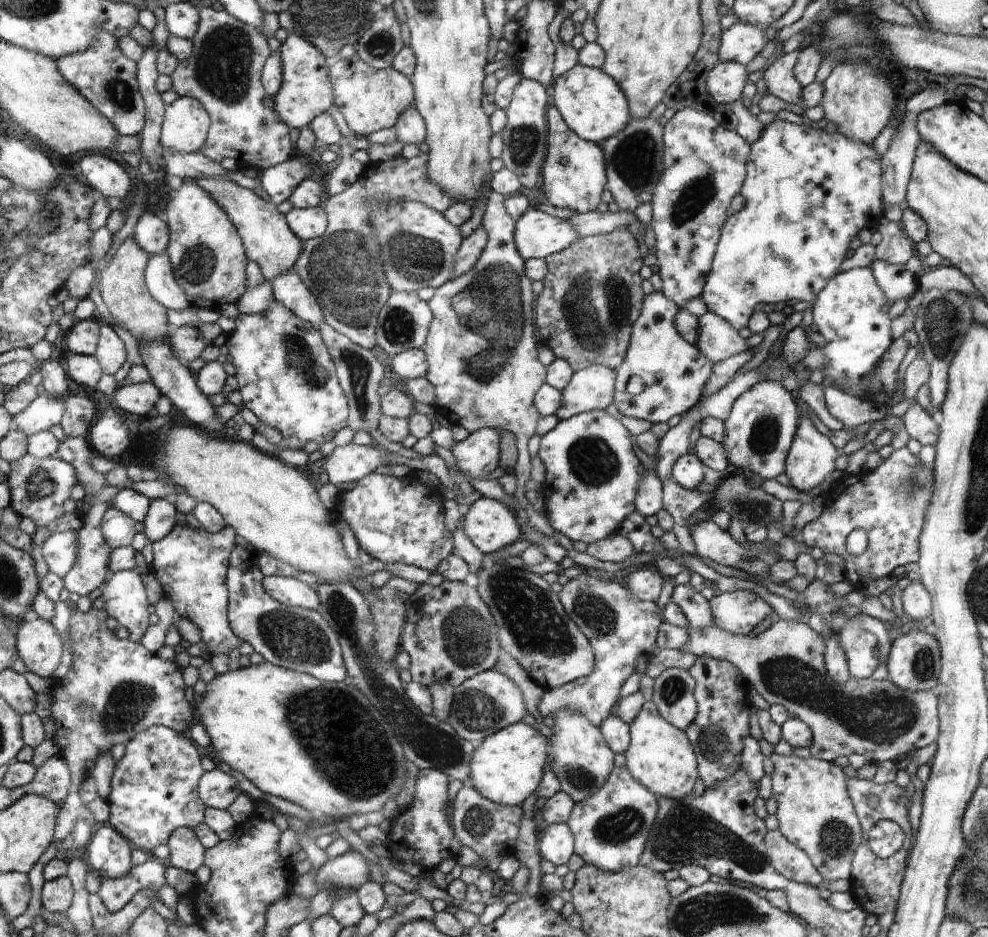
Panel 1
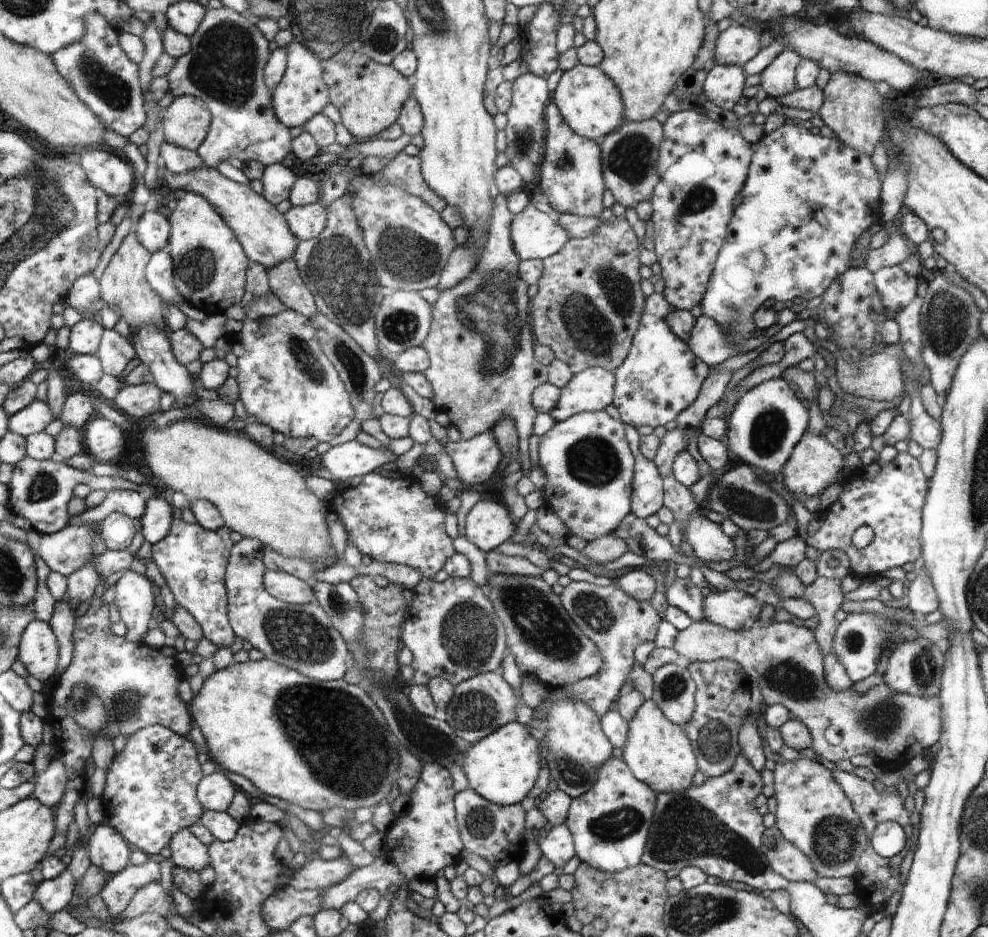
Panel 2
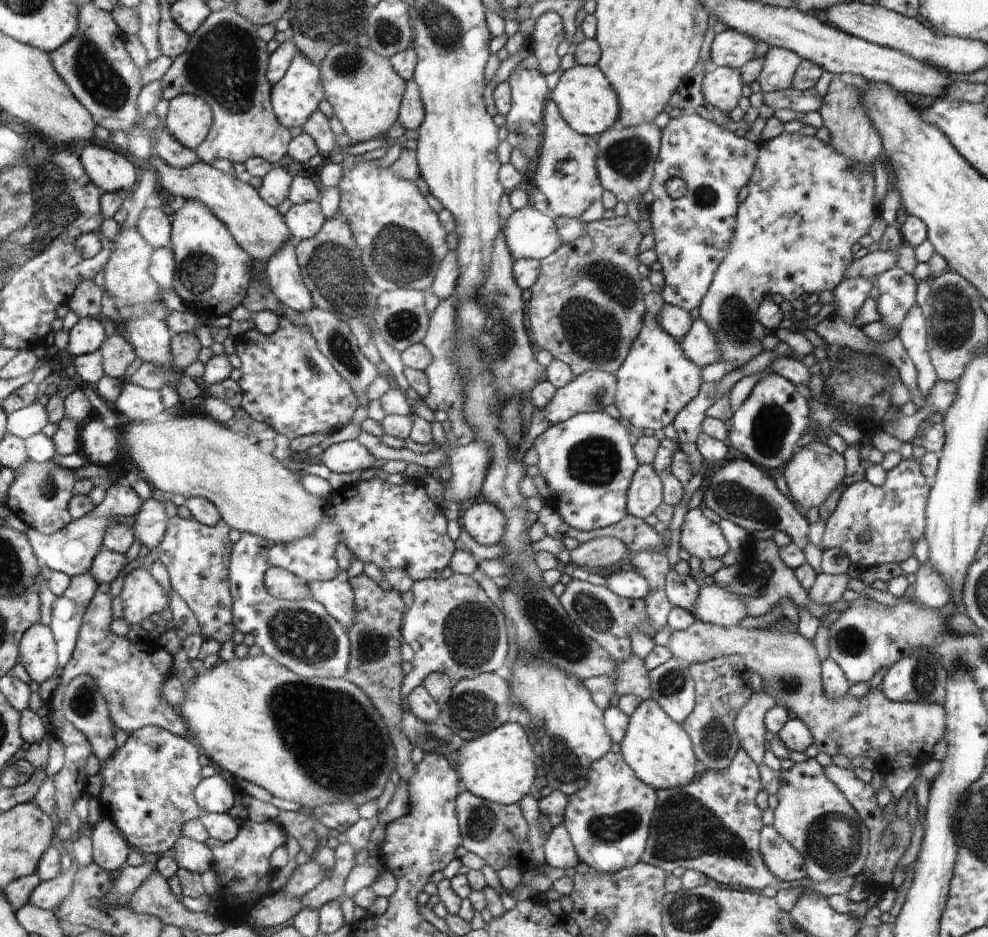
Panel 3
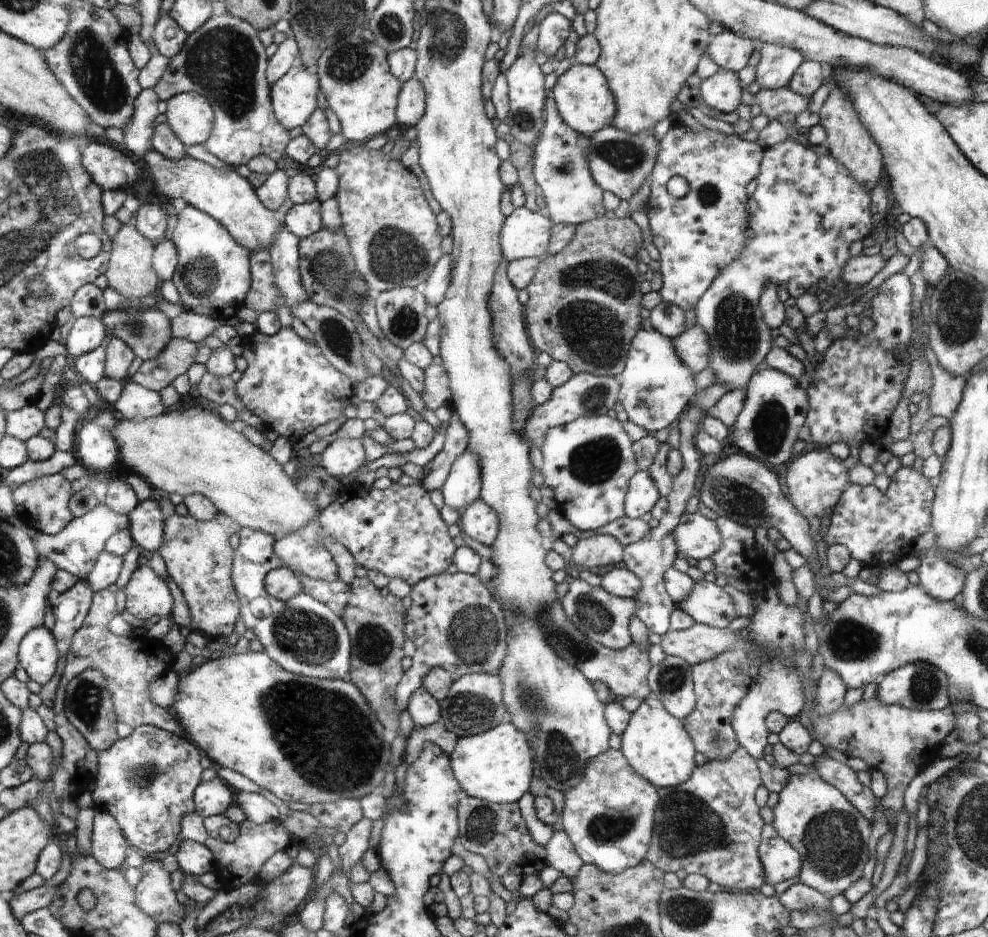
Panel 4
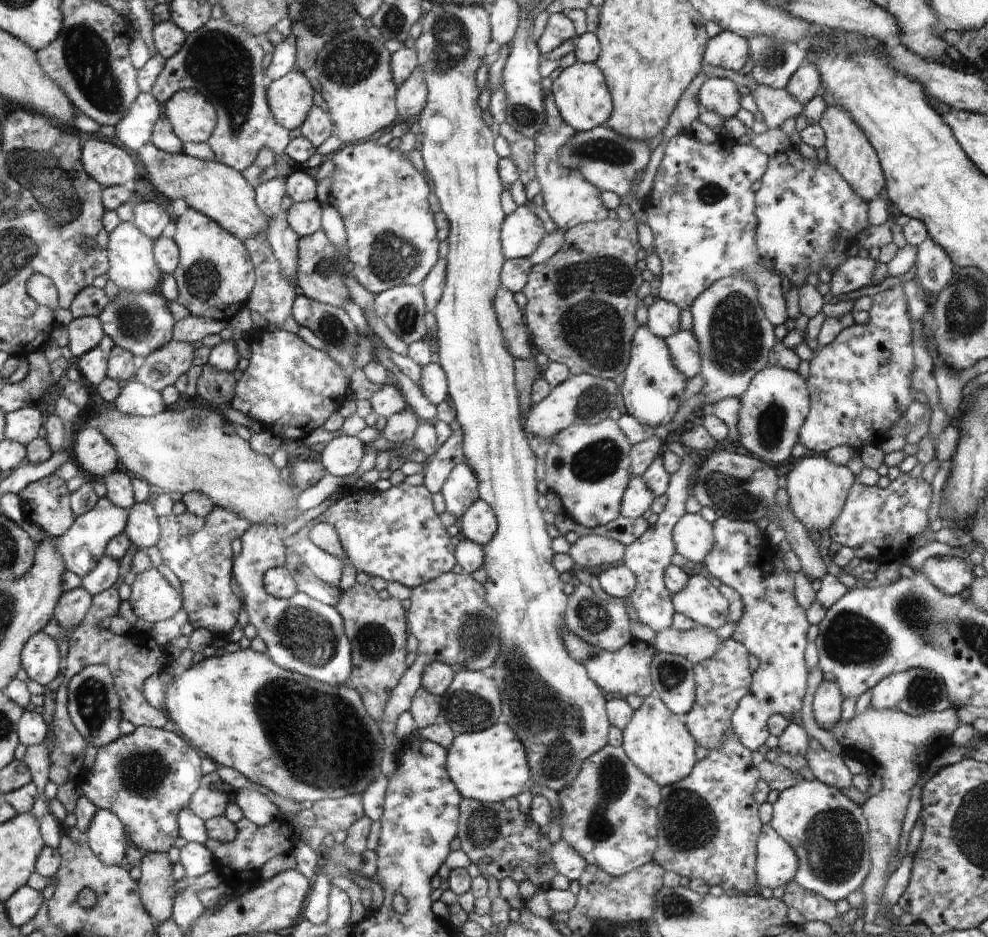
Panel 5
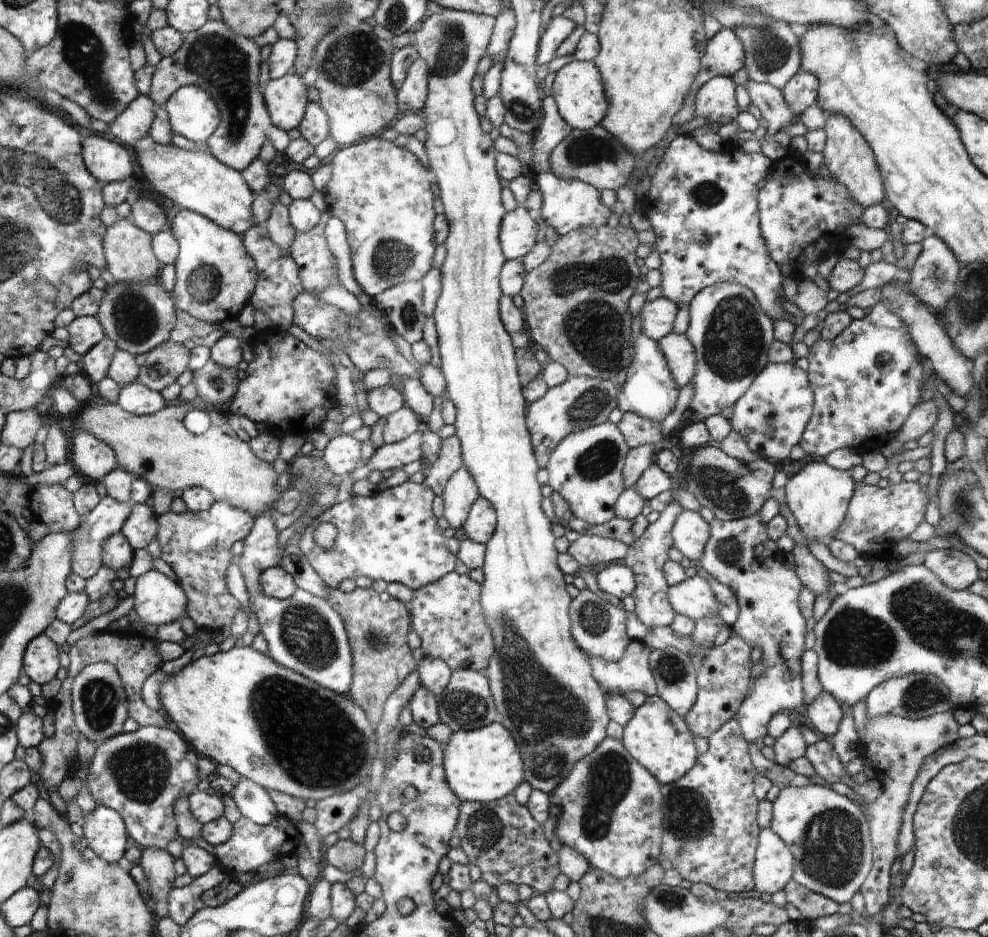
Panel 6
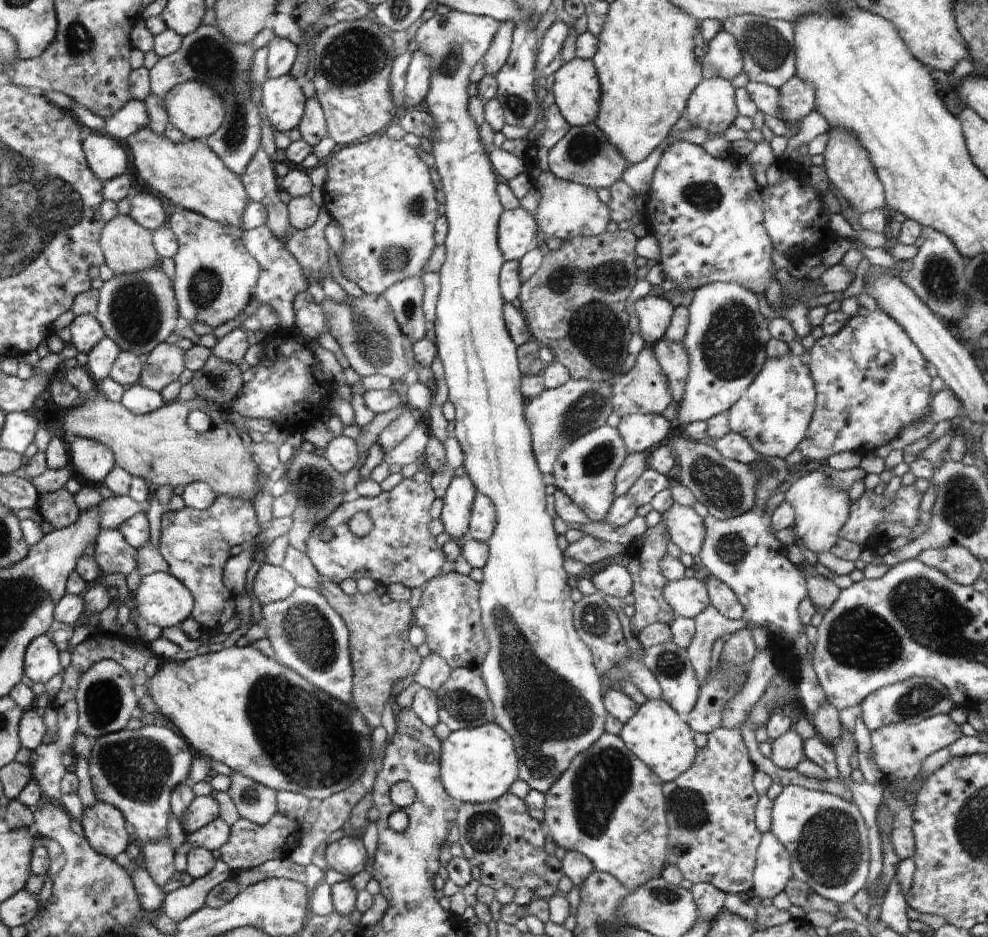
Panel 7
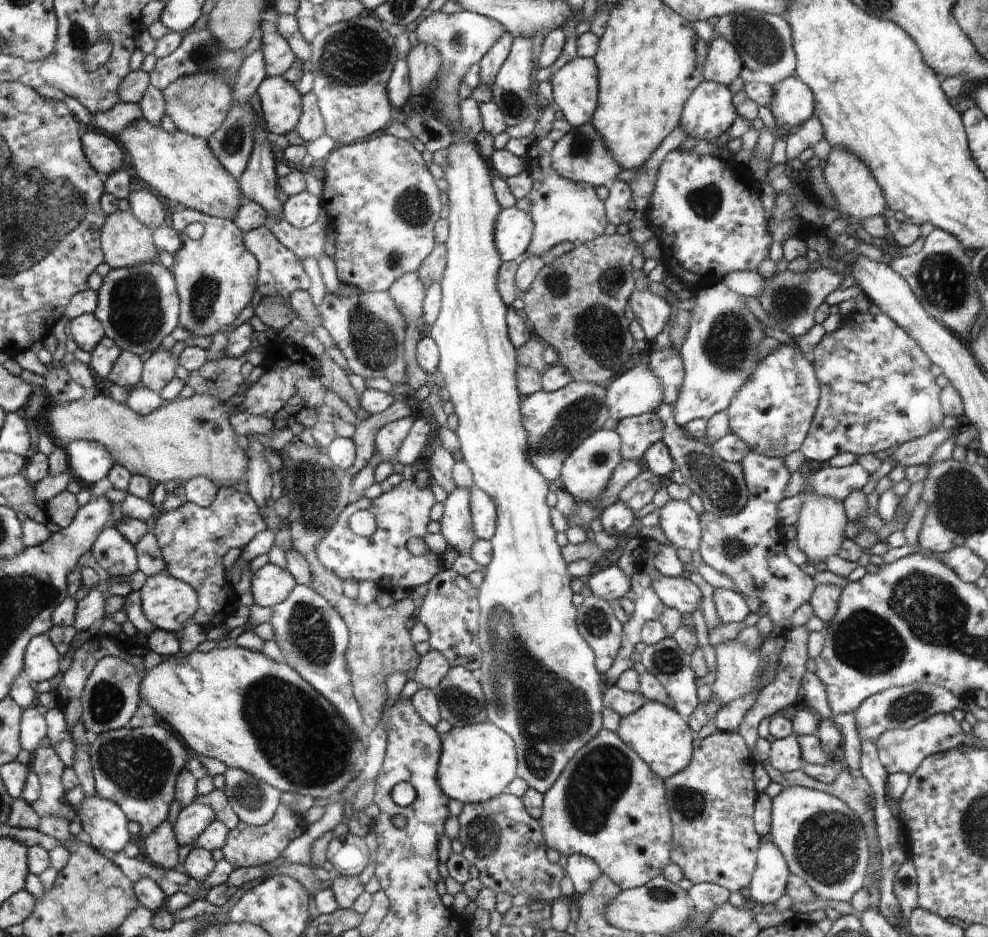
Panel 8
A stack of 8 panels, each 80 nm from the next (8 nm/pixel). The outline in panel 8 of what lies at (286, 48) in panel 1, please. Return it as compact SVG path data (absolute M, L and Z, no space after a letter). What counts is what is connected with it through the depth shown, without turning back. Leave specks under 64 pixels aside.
M284 76L263 78L257 93L268 134L282 141L284 135L299 124L300 114L303 114L303 98Z

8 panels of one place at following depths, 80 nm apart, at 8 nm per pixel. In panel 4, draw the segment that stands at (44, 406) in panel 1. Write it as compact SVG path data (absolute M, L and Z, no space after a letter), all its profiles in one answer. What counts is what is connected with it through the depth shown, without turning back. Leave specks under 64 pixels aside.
M38 404L8 412L7 415L7 434L24 442L40 435L47 426L47 411L43 411Z

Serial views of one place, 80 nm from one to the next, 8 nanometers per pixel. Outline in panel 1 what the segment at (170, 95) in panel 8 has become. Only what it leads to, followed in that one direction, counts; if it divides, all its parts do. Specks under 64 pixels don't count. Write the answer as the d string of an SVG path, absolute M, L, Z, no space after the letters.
M178 97L165 107L161 124L162 146L166 151L202 151L210 126L210 114L198 99Z

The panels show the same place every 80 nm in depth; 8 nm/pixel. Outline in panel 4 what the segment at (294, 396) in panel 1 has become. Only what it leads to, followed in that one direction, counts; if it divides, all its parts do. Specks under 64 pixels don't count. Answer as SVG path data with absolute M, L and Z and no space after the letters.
M280 327L273 335L265 335L256 330L242 342L242 356L246 358L248 366L240 380L235 382L237 395L242 400L244 408L259 416L268 430L274 431L278 436L302 438L312 432L312 428L318 428L342 416L344 408L352 404L351 378L336 370L334 365L326 360L323 350L320 350L318 345L300 338L292 327Z

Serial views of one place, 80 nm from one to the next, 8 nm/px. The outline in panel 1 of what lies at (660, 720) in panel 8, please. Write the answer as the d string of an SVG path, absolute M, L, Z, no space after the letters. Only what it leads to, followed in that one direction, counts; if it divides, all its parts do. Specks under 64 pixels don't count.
M652 700L644 701L629 727L630 742L624 756L631 775L657 797L680 800L692 794L694 782L698 780L696 755L684 730L668 722Z

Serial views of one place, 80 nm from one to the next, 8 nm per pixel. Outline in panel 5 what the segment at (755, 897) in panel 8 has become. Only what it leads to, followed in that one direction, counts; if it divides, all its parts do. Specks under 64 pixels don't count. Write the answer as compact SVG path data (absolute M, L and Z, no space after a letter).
M764 824L758 842L756 883L760 888L771 888L795 881L799 860L795 850L776 833L770 824Z

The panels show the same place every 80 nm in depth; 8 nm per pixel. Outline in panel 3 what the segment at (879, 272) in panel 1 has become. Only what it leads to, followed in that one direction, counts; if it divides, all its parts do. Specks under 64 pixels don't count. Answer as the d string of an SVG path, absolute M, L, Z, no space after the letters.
M894 266L888 269L886 272L879 274L878 276L878 288L880 296L877 299L877 311L880 318L890 330L894 332L891 334L893 337L898 336L901 327L904 324L904 320L911 312L911 308L915 306L915 294L917 282L914 280L911 274L906 273L904 269L898 266Z

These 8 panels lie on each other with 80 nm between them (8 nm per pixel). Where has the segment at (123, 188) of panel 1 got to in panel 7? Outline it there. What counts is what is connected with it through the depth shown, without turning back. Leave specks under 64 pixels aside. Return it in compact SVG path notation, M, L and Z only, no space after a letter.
M103 132L87 134L84 141L88 164L104 184L125 174L128 165L126 147L118 139L110 138Z

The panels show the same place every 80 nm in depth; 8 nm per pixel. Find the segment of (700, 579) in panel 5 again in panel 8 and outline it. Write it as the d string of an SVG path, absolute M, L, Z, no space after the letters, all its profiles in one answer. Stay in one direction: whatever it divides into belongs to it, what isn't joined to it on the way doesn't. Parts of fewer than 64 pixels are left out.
M656 571L651 585L666 607L672 607L682 615L693 613L701 606L701 588L690 579L669 577Z

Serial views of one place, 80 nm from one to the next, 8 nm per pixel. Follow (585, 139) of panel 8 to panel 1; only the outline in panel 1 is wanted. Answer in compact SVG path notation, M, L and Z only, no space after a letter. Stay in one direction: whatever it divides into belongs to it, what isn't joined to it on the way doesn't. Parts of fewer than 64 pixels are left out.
M632 119L615 136L602 143L607 167L607 186L620 210L631 213L644 202L651 202L652 190L662 176L662 126L656 119Z

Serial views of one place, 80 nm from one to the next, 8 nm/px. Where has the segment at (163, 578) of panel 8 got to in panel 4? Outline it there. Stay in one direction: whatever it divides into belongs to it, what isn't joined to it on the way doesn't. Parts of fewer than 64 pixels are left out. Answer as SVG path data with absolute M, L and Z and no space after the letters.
M139 566L126 587L125 609L138 618L150 620L154 616L168 616L173 609L173 598L168 585L152 568Z

